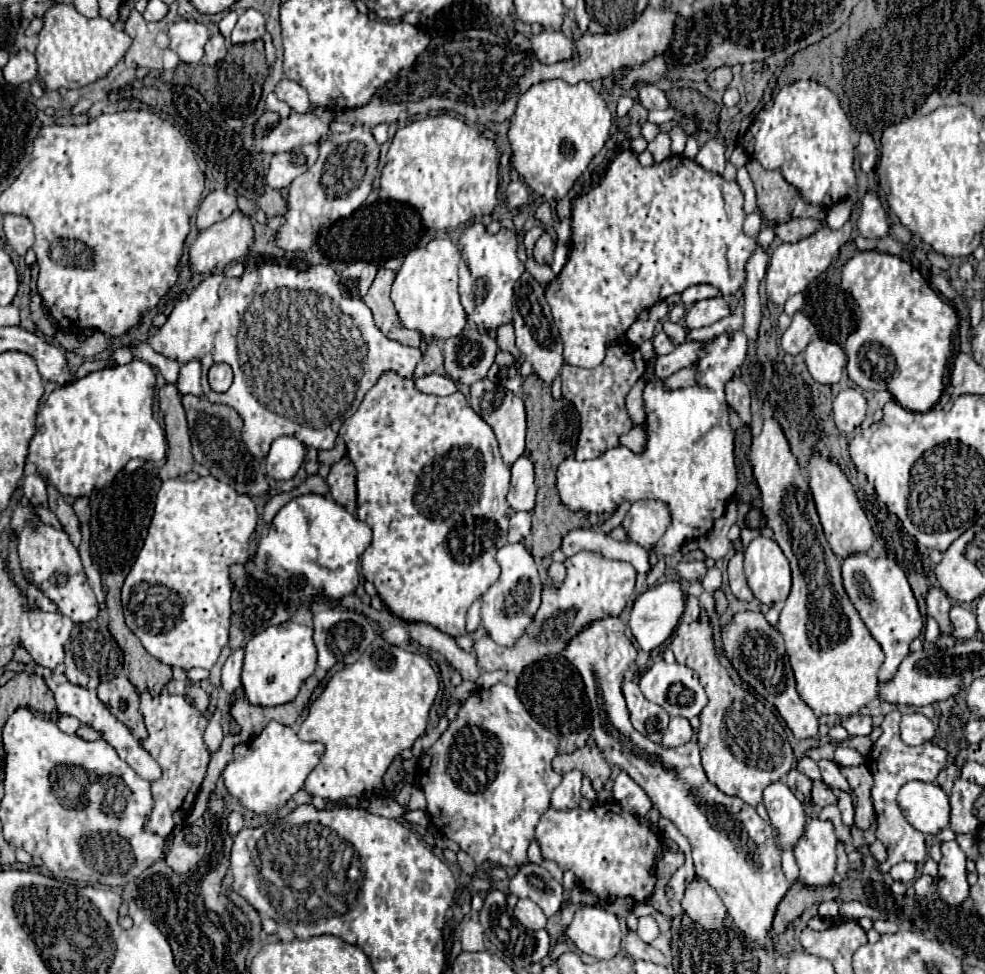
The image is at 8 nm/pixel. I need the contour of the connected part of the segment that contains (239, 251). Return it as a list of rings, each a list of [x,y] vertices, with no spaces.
[[[233,211],[227,219],[201,231],[191,245],[189,259],[193,273],[207,273],[249,253],[253,245],[253,221],[243,211]]]

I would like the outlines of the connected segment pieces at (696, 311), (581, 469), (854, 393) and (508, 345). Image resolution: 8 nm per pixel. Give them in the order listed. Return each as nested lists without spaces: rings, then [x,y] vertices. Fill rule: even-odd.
[[[711,297],[711,299],[703,299],[691,305],[687,311],[685,323],[689,329],[701,329],[701,327],[713,325],[715,321],[727,317],[729,313],[731,313],[729,305],[725,303],[723,297]]]
[[[733,331],[733,333],[723,333],[719,337],[713,339],[711,345],[707,345],[707,355],[697,363],[697,371],[699,371],[699,377],[701,377],[701,385],[695,385],[695,387],[681,387],[681,389],[675,389],[675,391],[669,391],[665,389],[663,381],[653,377],[645,389],[643,389],[643,409],[645,409],[645,447],[641,453],[633,453],[629,447],[625,445],[619,445],[615,449],[607,449],[607,453],[595,457],[595,459],[587,459],[587,461],[575,461],[573,457],[571,459],[565,459],[559,469],[557,469],[557,489],[559,489],[559,495],[561,495],[561,501],[571,509],[571,511],[587,511],[587,513],[605,513],[605,511],[611,511],[615,513],[617,507],[623,503],[623,501],[635,501],[635,499],[663,499],[669,509],[671,509],[671,515],[673,515],[673,523],[671,527],[667,529],[665,537],[661,537],[655,545],[653,545],[653,551],[657,555],[663,555],[663,557],[673,557],[675,553],[681,551],[681,547],[691,541],[691,539],[699,539],[701,535],[705,535],[707,531],[711,531],[715,519],[719,519],[723,513],[725,513],[725,505],[729,501],[729,497],[735,493],[735,487],[737,487],[737,469],[735,469],[735,453],[733,453],[733,429],[729,427],[729,413],[727,413],[727,401],[725,401],[725,383],[729,379],[735,377],[735,371],[741,367],[741,363],[745,361],[745,355],[747,355],[747,337],[741,333],[741,331]]]
[[[845,389],[833,401],[833,415],[835,425],[843,433],[853,433],[865,419],[867,401],[859,389]]]
[[[501,325],[497,329],[497,345],[501,351],[509,351],[513,357],[519,357],[519,349],[515,347],[515,333],[513,333],[513,325]]]

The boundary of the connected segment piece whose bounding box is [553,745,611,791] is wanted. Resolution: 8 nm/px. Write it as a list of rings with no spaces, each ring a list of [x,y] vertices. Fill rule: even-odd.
[[[587,745],[569,753],[569,755],[563,755],[563,753],[555,755],[553,769],[557,773],[567,773],[567,771],[579,769],[585,777],[591,779],[591,785],[597,791],[605,785],[605,781],[611,775],[611,767],[603,759],[601,751],[597,747],[587,747]]]

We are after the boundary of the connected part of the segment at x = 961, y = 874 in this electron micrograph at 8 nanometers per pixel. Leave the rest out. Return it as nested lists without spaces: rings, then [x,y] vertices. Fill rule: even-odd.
[[[957,841],[941,843],[943,859],[939,863],[939,895],[951,905],[959,905],[969,897],[969,883],[965,875],[965,853]]]

